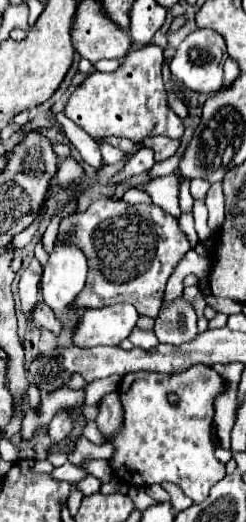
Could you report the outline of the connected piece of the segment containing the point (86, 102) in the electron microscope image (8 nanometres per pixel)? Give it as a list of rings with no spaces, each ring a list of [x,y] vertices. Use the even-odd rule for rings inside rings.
[[[144,46],[140,50],[130,50],[126,58],[122,60],[122,66],[116,72],[92,72],[88,78],[76,88],[76,92],[70,96],[64,114],[74,120],[82,130],[86,130],[92,138],[104,138],[104,136],[122,136],[128,140],[144,140],[148,136],[168,136],[168,138],[180,138],[184,132],[182,120],[166,106],[166,90],[162,82],[162,64],[164,64],[164,50],[160,46]]]

